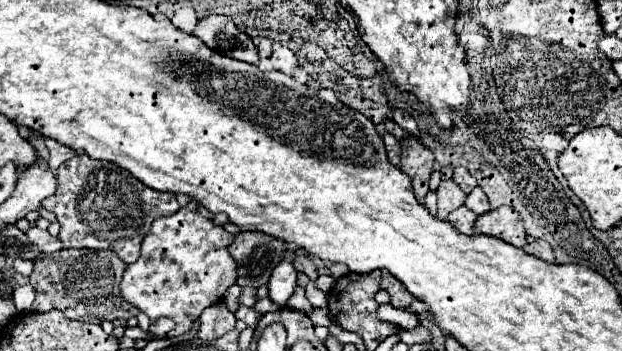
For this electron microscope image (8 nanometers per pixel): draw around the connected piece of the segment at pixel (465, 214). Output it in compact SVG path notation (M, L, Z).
M461 206L457 208L455 212L449 214L447 222L451 222L451 226L455 226L461 234L467 234L467 236L473 236L475 230L473 230L473 224L475 224L477 216L467 208L467 206Z

